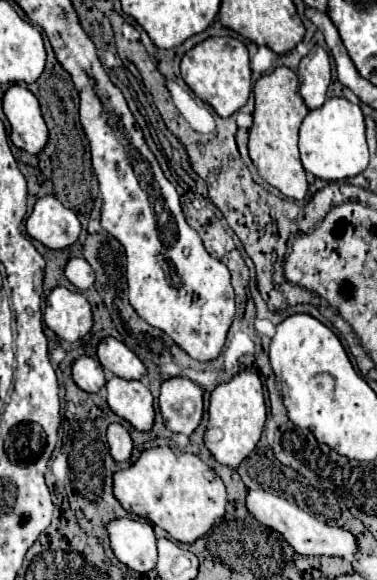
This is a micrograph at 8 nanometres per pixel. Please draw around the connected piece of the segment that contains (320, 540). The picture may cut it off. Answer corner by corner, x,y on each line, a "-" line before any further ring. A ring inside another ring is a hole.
248,491
246,507
260,523
282,533
282,537
300,555
330,555
330,557
354,559
354,555
358,553
358,539
350,531
336,527
336,525
328,525
324,521
318,521
314,515
298,509
296,503
290,503
282,497
276,497
276,495
266,493
266,491

